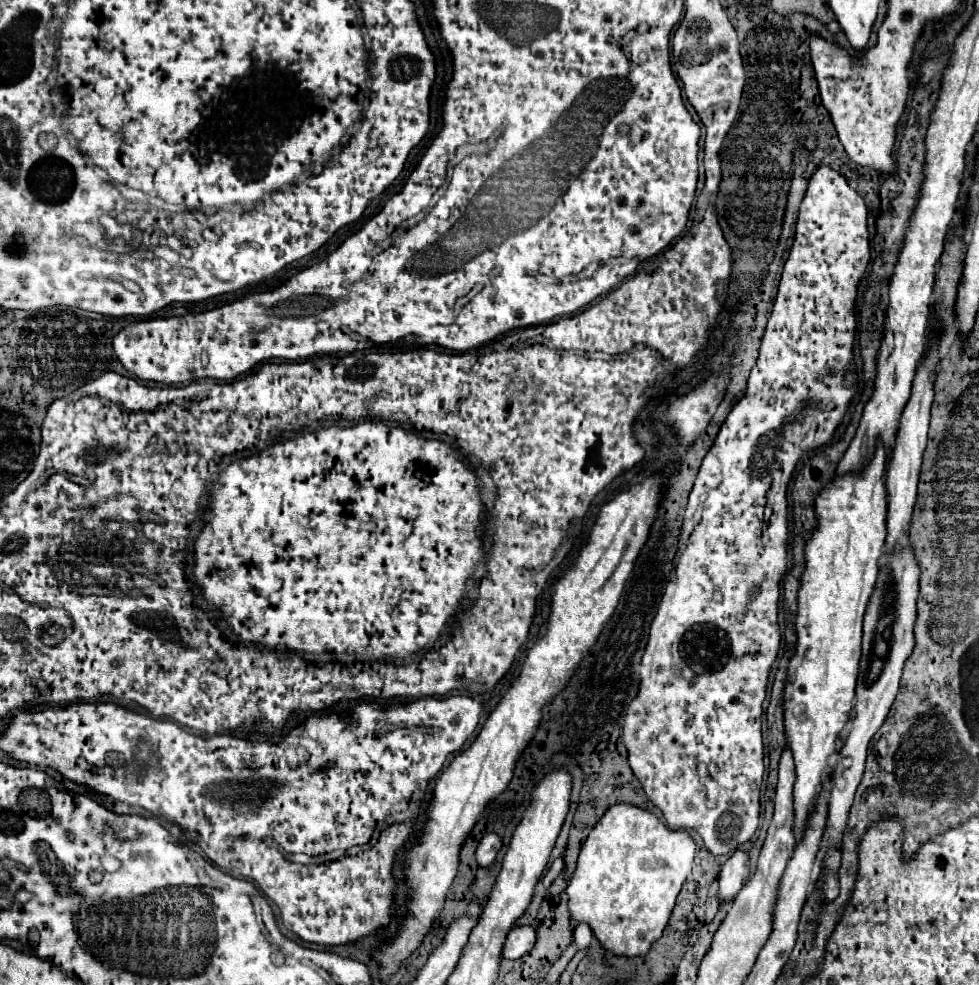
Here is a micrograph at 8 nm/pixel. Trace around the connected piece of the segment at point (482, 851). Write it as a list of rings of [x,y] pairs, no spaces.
[[[486,833],[480,843],[478,843],[478,849],[476,849],[476,861],[480,867],[488,867],[494,859],[496,859],[496,853],[500,851],[502,847],[502,841],[496,833]]]

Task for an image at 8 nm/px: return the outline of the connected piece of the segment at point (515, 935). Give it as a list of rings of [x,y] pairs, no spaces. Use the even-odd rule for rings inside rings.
[[[526,925],[526,927],[512,927],[502,949],[502,959],[520,959],[526,955],[536,941],[536,931]]]

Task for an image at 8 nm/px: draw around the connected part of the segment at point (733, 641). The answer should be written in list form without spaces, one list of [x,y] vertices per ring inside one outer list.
[[[818,167],[808,183],[806,197],[800,205],[798,225],[796,225],[796,237],[794,245],[790,249],[790,255],[786,259],[782,279],[778,285],[778,295],[774,301],[772,315],[769,316],[766,333],[762,337],[760,353],[756,359],[756,365],[750,371],[748,385],[744,397],[734,405],[726,421],[722,423],[710,451],[706,453],[700,471],[696,475],[694,487],[688,497],[680,539],[678,539],[678,563],[674,569],[672,579],[668,581],[658,613],[650,625],[650,637],[646,651],[642,655],[640,663],[640,689],[638,695],[632,699],[628,707],[628,715],[624,721],[624,743],[628,747],[628,763],[636,775],[636,779],[642,783],[648,799],[664,813],[666,823],[670,829],[694,829],[704,839],[706,849],[712,855],[730,855],[734,853],[742,843],[750,841],[754,831],[758,829],[758,817],[760,817],[760,783],[764,775],[764,741],[762,736],[762,701],[766,697],[766,683],[768,683],[768,671],[778,655],[780,645],[780,629],[778,629],[778,597],[780,597],[780,579],[786,573],[788,567],[788,501],[786,501],[786,489],[792,479],[792,471],[800,457],[824,445],[834,435],[838,423],[842,421],[850,399],[856,393],[856,385],[852,383],[852,377],[848,381],[848,365],[852,363],[852,345],[854,345],[854,331],[856,331],[856,317],[854,317],[854,295],[858,281],[864,277],[866,267],[870,263],[870,241],[868,241],[868,209],[864,205],[864,199],[848,187],[846,179],[838,175],[830,167]]]

